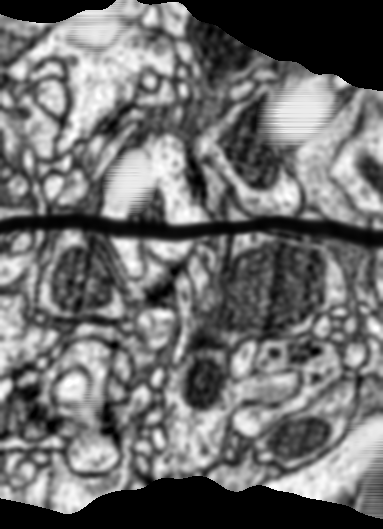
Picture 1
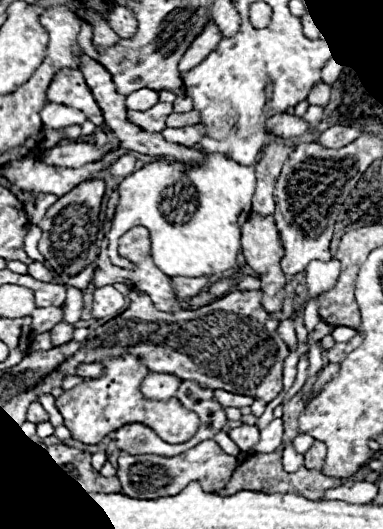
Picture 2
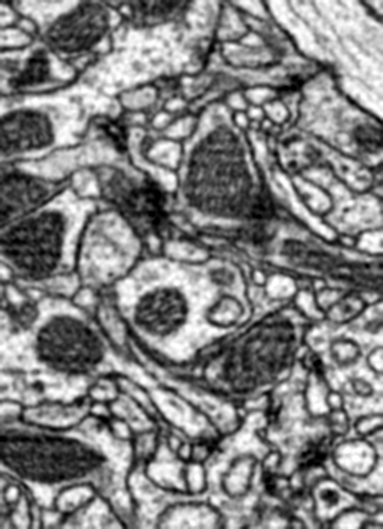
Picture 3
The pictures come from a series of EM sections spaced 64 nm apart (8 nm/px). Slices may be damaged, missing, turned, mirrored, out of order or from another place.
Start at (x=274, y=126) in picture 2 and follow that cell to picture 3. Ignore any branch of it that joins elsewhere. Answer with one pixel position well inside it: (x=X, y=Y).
(x=18, y=301)

